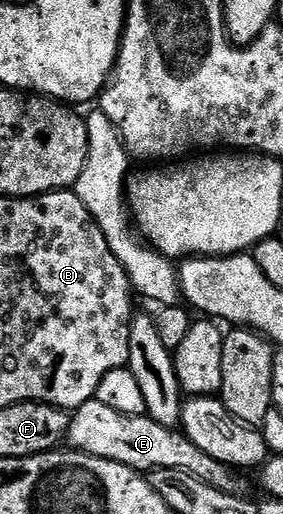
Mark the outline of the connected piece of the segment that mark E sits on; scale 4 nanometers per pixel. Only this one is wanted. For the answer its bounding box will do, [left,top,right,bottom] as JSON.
[66,400,248,495]

